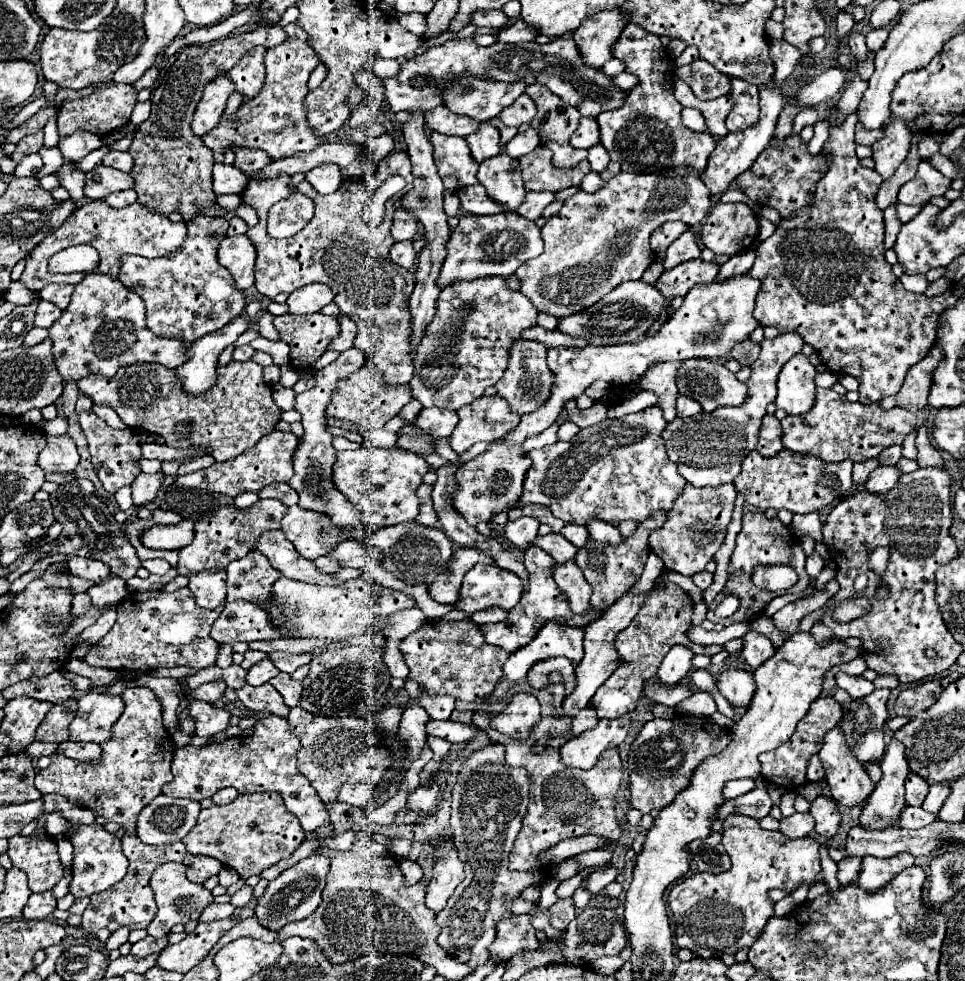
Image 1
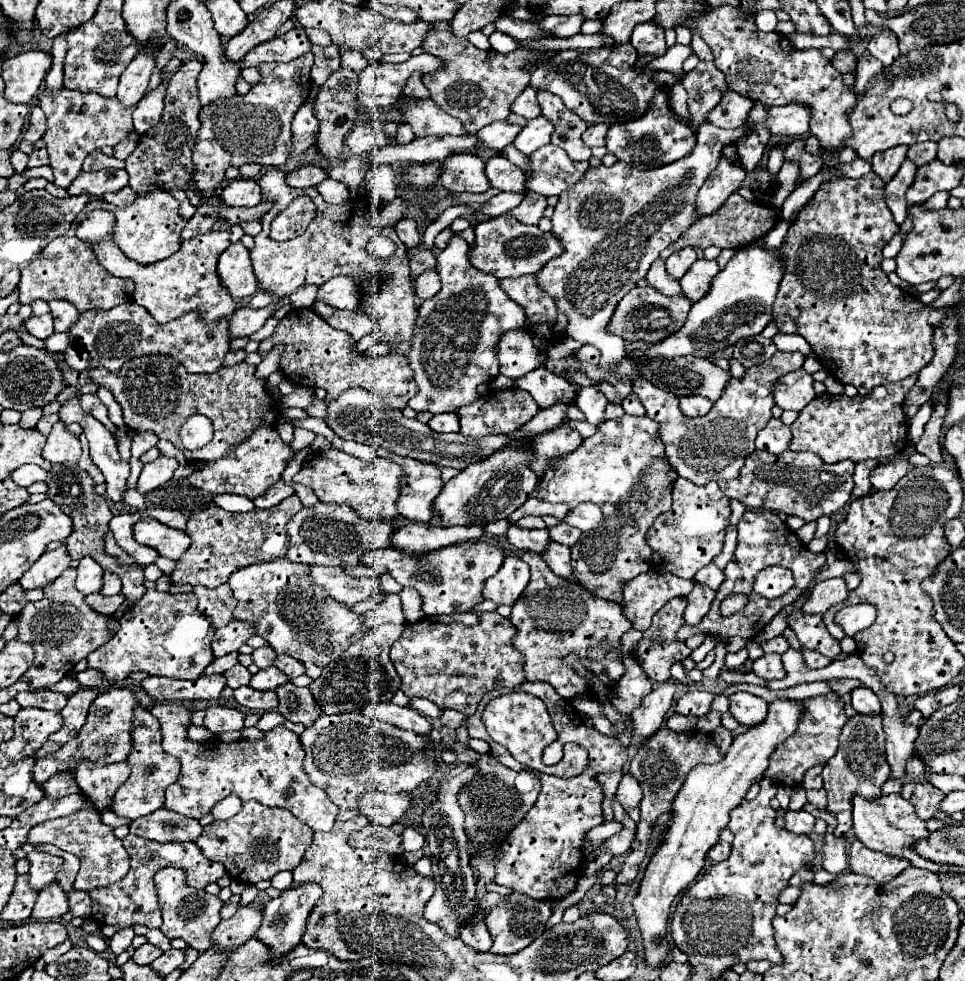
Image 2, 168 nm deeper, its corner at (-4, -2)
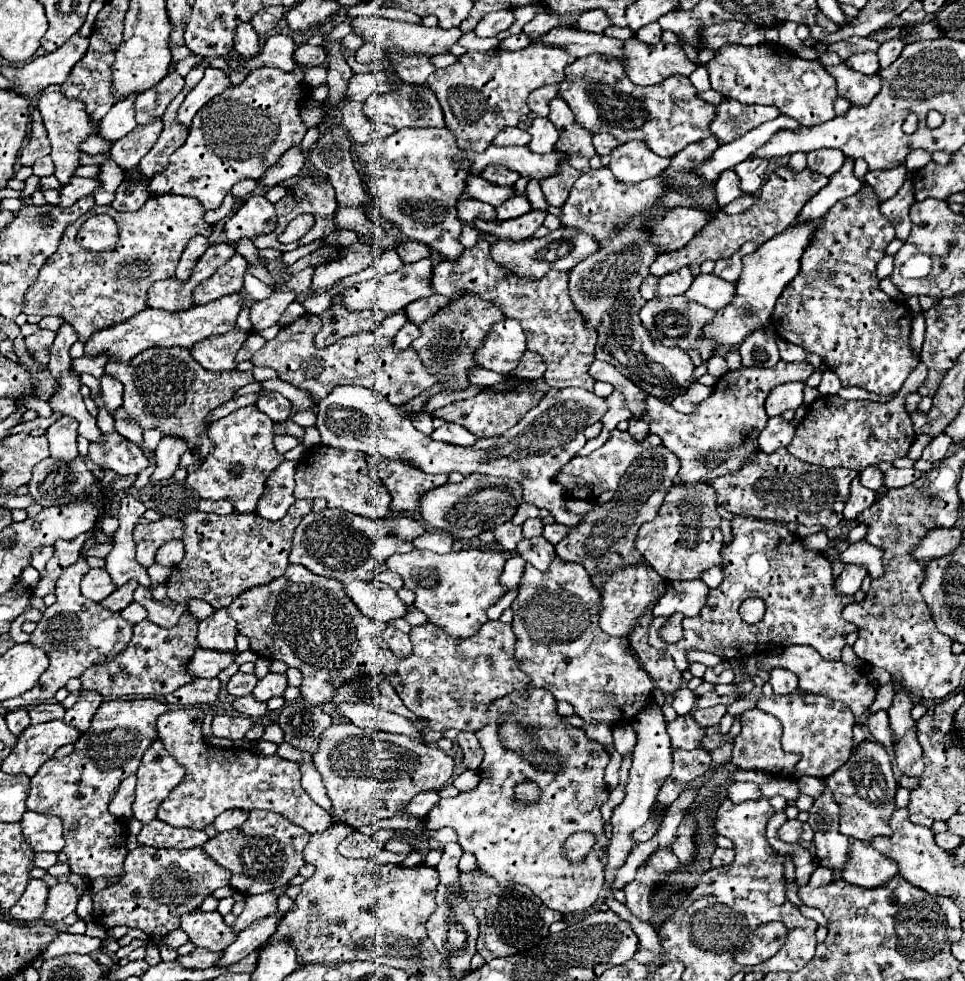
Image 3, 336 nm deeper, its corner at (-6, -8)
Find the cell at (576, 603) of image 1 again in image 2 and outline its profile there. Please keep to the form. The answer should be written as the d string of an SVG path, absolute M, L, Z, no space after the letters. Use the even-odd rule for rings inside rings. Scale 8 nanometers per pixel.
M551 542L551 546L547 546L547 554L541 554L541 558L547 562L547 566L559 574L561 578L567 578L567 580L575 580L573 576L573 570L571 570L571 558L569 558L569 546L563 546L563 544L557 544L557 542Z

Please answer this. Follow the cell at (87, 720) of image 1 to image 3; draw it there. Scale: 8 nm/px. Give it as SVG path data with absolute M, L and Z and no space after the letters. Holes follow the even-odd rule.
M143 698L143 700L107 700L99 706L97 714L91 720L91 726L85 734L79 736L75 742L75 750L65 756L65 758L51 758L47 760L37 774L31 778L31 794L27 798L27 808L33 812L45 812L45 814L55 814L63 820L63 838L65 838L65 848L61 850L67 854L67 862L73 874L81 874L89 878L91 882L99 878L119 878L123 876L123 860L127 856L125 848L125 824L121 824L119 818L111 816L107 810L107 804L117 790L117 784L129 774L133 774L141 762L143 752L149 748L149 744L157 738L157 718L167 712L167 704L153 700L153 698Z

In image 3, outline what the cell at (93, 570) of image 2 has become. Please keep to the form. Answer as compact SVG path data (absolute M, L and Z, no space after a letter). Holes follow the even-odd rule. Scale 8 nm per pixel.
M93 568L89 570L83 580L81 580L81 594L89 600L101 602L113 592L113 582L109 580L109 574L103 568Z

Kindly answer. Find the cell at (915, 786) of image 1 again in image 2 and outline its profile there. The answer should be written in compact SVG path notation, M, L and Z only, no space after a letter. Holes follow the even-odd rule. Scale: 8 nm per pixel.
M913 754L909 760L907 760L907 766L905 766L905 772L909 774L909 776L921 776L923 772L925 772L927 768L923 766L923 762Z

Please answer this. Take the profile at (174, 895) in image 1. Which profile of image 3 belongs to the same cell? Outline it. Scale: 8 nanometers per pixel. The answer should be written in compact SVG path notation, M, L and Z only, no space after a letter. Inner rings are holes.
M197 908L179 916L179 922L181 930L189 936L189 942L193 942L197 948L221 952L235 940L235 934L223 922L223 916L217 910L203 912Z

